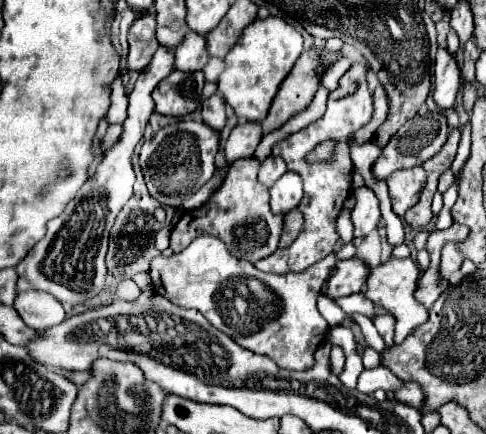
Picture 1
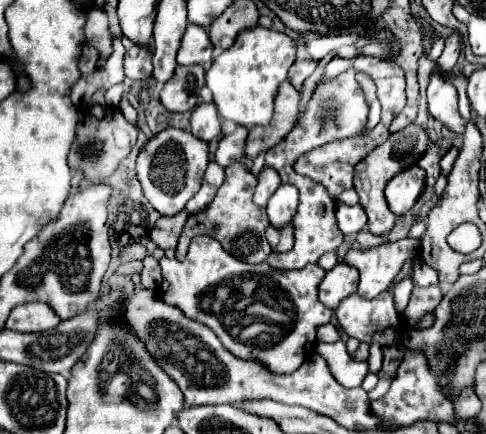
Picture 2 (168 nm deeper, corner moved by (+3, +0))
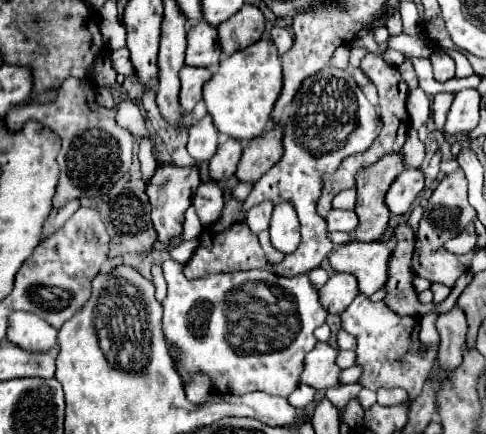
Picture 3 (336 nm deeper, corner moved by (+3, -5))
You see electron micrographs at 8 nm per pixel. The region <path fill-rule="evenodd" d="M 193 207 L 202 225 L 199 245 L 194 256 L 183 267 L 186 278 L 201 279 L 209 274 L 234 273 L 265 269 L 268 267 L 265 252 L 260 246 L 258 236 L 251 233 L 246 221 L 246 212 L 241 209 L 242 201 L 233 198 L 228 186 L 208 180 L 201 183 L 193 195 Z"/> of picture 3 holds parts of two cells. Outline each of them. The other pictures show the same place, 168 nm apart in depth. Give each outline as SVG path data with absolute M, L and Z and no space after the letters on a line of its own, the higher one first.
M208 180L201 183L195 191L192 206L195 207L202 228L220 219L224 207L223 190L223 185L217 181Z
M224 186L223 197L224 207L220 219L202 229L199 233L198 248L194 256L183 267L184 275L188 279L195 280L209 274L234 273L268 267L258 236L251 233L247 225L246 212L241 209L242 201L233 198L228 186Z

